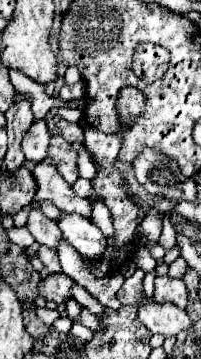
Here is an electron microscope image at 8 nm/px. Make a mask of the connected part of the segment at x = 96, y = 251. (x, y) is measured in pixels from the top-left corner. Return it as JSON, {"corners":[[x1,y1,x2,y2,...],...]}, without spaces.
{"corners":[[60,213,60,217,56,219,62,237,84,257,84,259,100,259,104,249,106,249,106,241,102,231,86,217,82,215,66,215]]}

